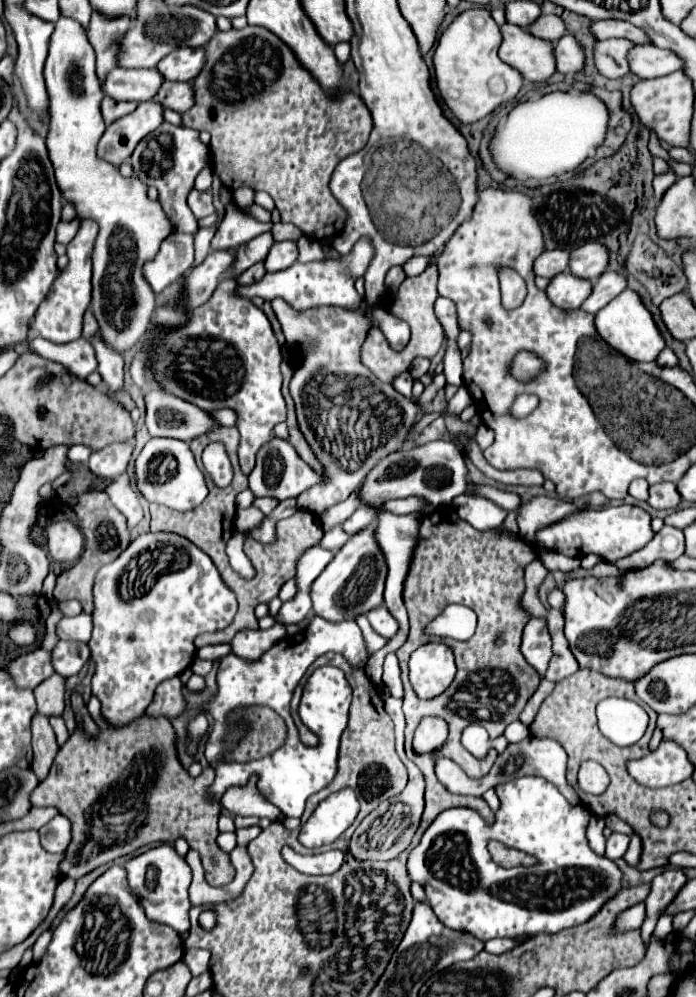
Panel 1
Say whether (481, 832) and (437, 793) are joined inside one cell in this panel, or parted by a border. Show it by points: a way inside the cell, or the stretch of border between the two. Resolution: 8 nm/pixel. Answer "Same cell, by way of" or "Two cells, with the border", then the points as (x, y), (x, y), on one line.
Two cells, with the border (422, 837), (424, 831), (432, 824), (432, 821), (442, 811), (452, 807), (471, 807), (472, 809), (477, 809), (487, 821), (495, 819), (494, 809)

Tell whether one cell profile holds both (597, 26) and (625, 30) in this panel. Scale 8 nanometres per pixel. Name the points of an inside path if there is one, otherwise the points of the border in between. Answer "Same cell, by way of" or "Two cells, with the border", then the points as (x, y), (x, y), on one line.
Same cell, by way of (611, 30)

